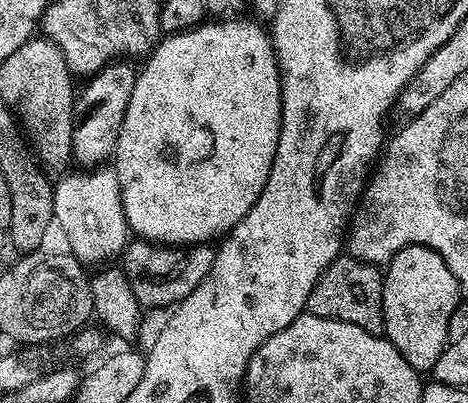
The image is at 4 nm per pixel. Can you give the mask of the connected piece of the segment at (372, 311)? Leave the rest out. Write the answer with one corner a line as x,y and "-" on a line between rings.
341,255
332,262
332,266
324,270
324,274
316,280
316,286
308,296
307,312
315,317
334,319
342,323
354,323
354,327
362,327
362,331
370,331
377,335
384,331
384,279
381,270
375,265
368,265
357,257

